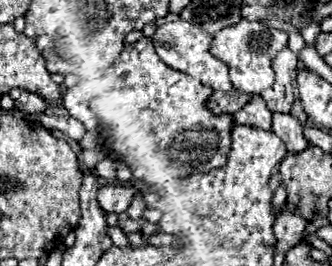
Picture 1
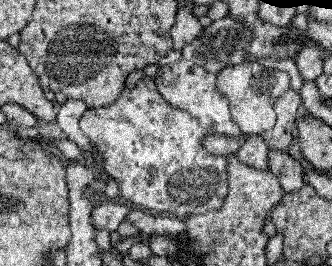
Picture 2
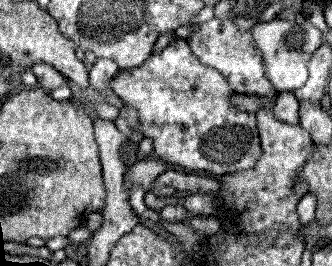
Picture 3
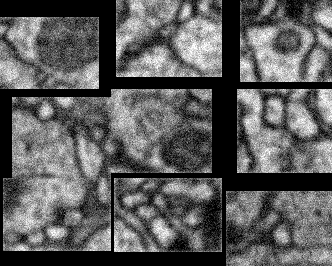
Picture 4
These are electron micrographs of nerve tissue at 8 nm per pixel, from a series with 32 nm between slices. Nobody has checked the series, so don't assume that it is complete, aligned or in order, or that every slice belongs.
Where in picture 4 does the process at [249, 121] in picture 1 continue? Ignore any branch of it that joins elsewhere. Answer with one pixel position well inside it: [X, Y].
[275, 106]

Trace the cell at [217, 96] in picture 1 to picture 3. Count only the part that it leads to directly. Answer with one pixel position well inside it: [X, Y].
[246, 103]

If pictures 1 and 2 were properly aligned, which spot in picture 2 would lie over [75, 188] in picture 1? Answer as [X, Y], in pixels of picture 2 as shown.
[65, 207]

